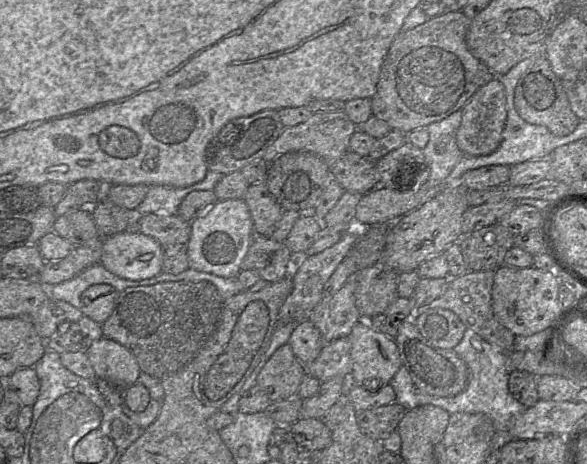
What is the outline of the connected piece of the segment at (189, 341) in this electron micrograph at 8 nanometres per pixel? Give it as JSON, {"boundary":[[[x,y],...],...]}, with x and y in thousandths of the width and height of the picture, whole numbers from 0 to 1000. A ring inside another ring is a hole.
{"boundary":[[[288,606],[221,619],[201,634],[189,681],[172,700],[175,726],[220,754],[242,802],[278,817],[317,789],[366,711],[382,647],[353,606]]]}

